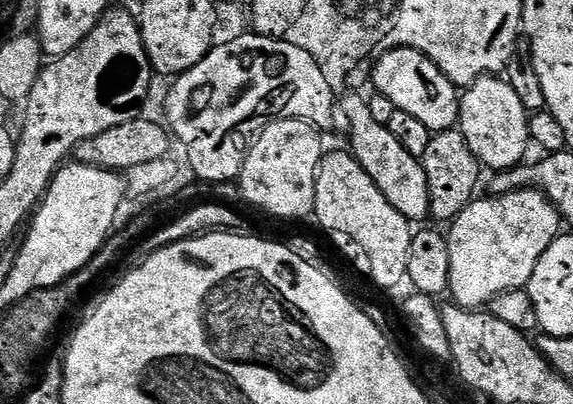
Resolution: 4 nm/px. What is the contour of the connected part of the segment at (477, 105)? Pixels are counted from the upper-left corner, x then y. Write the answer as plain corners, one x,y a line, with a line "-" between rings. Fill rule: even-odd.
486,77
475,81
470,87
464,88
459,102
459,129
482,168
490,172
506,171
518,166
526,158
524,155
531,148
530,112
526,111
523,101
519,101
519,93
515,93
515,89
511,89
504,78

